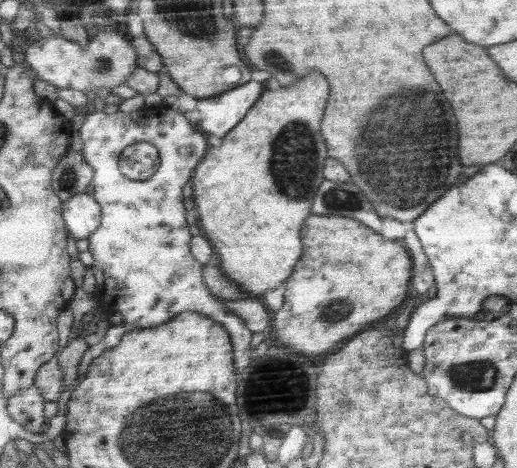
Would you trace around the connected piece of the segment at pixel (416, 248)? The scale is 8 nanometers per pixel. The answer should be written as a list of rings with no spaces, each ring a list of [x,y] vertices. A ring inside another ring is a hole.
[[[409,230],[405,238],[406,248],[410,250],[412,256],[412,288],[425,297],[426,291],[435,284],[435,276],[430,268],[429,260],[423,251],[421,242],[413,230]]]

